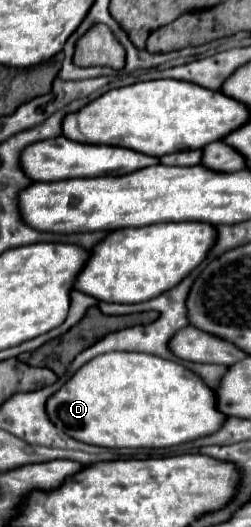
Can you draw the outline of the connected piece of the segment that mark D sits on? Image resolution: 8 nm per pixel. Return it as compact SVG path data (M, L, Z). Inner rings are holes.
M111 352L83 364L65 384L47 400L47 416L67 436L105 448L167 448L177 446L205 434L213 434L225 422L215 406L215 392L205 382L173 360L163 360L153 354Z

